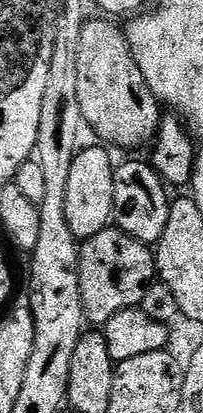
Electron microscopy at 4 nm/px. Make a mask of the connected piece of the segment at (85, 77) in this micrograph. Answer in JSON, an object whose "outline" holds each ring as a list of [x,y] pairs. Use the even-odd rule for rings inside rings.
{"outline":[[[86,19],[79,34],[75,89],[79,93],[79,110],[83,112],[83,118],[88,122],[94,137],[101,139],[98,141],[104,145],[119,148],[141,148],[148,140],[150,143],[161,129],[163,108],[155,98],[155,94],[151,94],[135,58],[131,54],[129,44],[125,41],[124,31],[120,27],[116,28],[113,25],[116,23],[112,19],[101,19],[103,20]]]}

